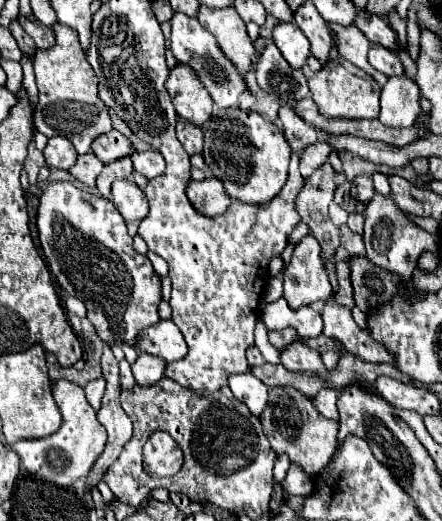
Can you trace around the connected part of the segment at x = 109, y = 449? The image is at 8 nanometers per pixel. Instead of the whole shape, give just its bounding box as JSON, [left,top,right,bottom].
[88,346,132,486]

